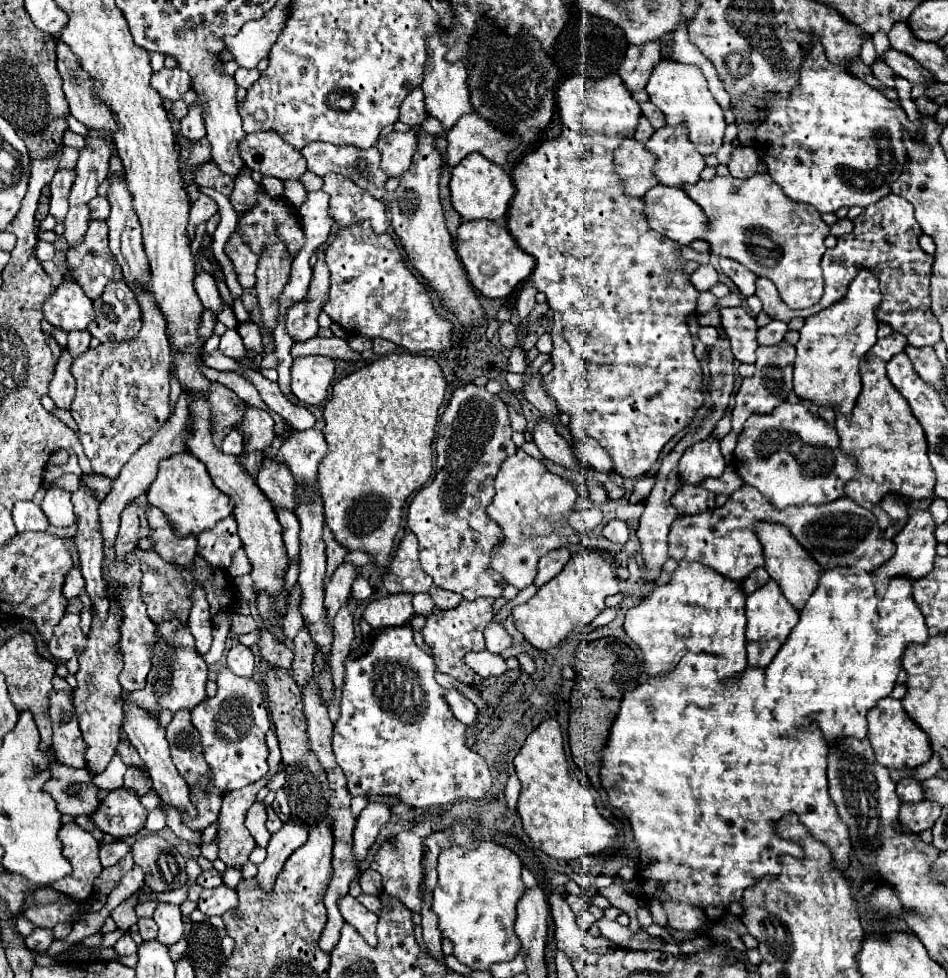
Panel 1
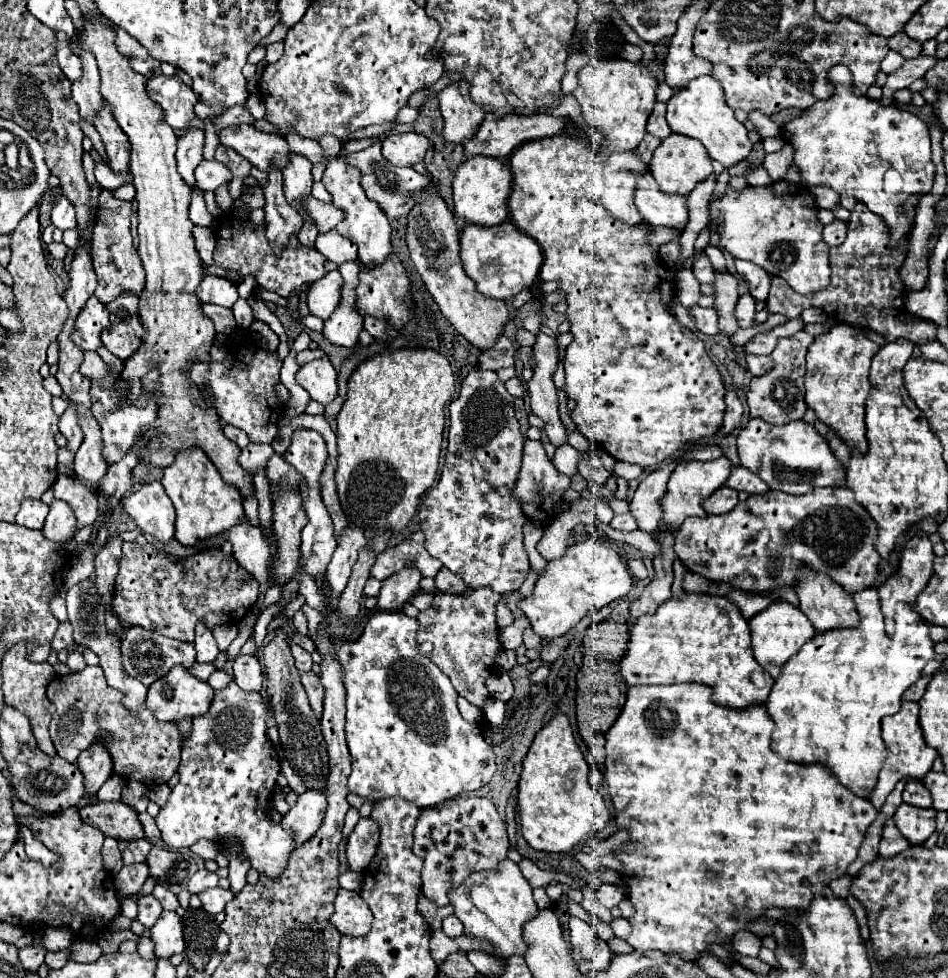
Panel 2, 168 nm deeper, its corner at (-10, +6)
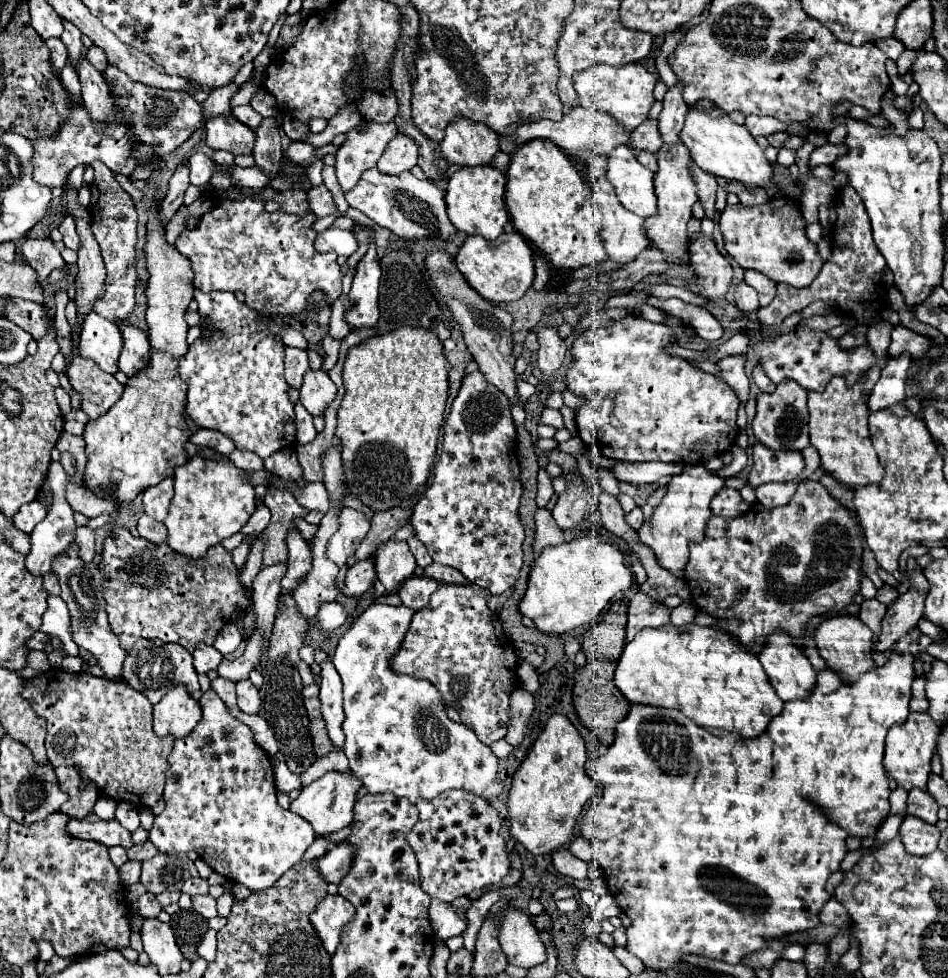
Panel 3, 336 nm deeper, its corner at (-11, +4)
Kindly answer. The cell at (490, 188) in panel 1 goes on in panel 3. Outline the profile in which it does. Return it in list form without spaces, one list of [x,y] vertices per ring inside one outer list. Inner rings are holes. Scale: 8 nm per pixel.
[[[461,167],[447,185],[445,191],[445,203],[447,203],[447,215],[451,223],[467,233],[467,235],[481,235],[487,241],[497,239],[503,233],[505,223],[509,221],[507,205],[503,201],[505,197],[505,175],[497,171],[495,167]]]

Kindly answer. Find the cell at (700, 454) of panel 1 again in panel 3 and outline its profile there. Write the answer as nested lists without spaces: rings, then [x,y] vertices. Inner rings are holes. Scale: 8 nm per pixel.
[[[687,465],[681,475],[671,477],[667,487],[659,487],[643,505],[645,523],[639,529],[641,541],[653,551],[657,563],[675,577],[683,577],[689,561],[689,543],[703,541],[703,529],[711,517],[711,497],[725,485],[721,477],[707,471],[703,465]]]

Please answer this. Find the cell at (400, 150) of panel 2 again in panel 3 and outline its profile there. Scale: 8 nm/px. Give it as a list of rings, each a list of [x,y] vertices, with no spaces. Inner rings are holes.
[[[399,133],[387,143],[381,159],[377,161],[377,169],[385,175],[399,175],[403,171],[409,171],[417,165],[417,149],[419,147],[413,139]]]

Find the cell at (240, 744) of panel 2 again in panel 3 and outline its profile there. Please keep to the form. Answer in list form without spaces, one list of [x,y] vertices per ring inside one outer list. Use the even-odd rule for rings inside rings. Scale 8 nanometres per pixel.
[[[213,689],[203,693],[199,705],[203,713],[201,721],[185,739],[175,741],[169,755],[169,769],[165,773],[167,783],[163,791],[165,809],[155,817],[149,831],[149,841],[159,851],[171,855],[197,851],[199,857],[205,859],[205,863],[225,879],[245,885],[251,891],[269,889],[287,869],[299,863],[301,855],[315,841],[315,833],[303,817],[285,811],[277,803],[271,761],[267,759],[265,751],[255,745],[249,727],[227,711],[225,703]]]

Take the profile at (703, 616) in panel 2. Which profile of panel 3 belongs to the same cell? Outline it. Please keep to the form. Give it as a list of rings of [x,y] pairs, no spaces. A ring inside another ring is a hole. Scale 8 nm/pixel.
[[[663,625],[659,629],[639,631],[635,639],[625,645],[613,675],[613,683],[629,703],[679,709],[697,725],[711,729],[719,737],[755,739],[765,733],[771,719],[783,711],[783,701],[779,701],[775,689],[771,689],[759,659],[747,653],[733,637],[719,633],[715,627],[687,625],[679,629],[673,625]]]

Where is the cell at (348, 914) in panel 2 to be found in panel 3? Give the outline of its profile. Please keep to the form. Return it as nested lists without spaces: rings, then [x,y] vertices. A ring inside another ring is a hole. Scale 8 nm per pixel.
[[[327,895],[309,913],[309,921],[311,921],[313,929],[317,931],[327,953],[331,953],[331,955],[335,953],[343,925],[347,925],[347,921],[351,921],[353,915],[355,915],[353,905],[339,895]]]

